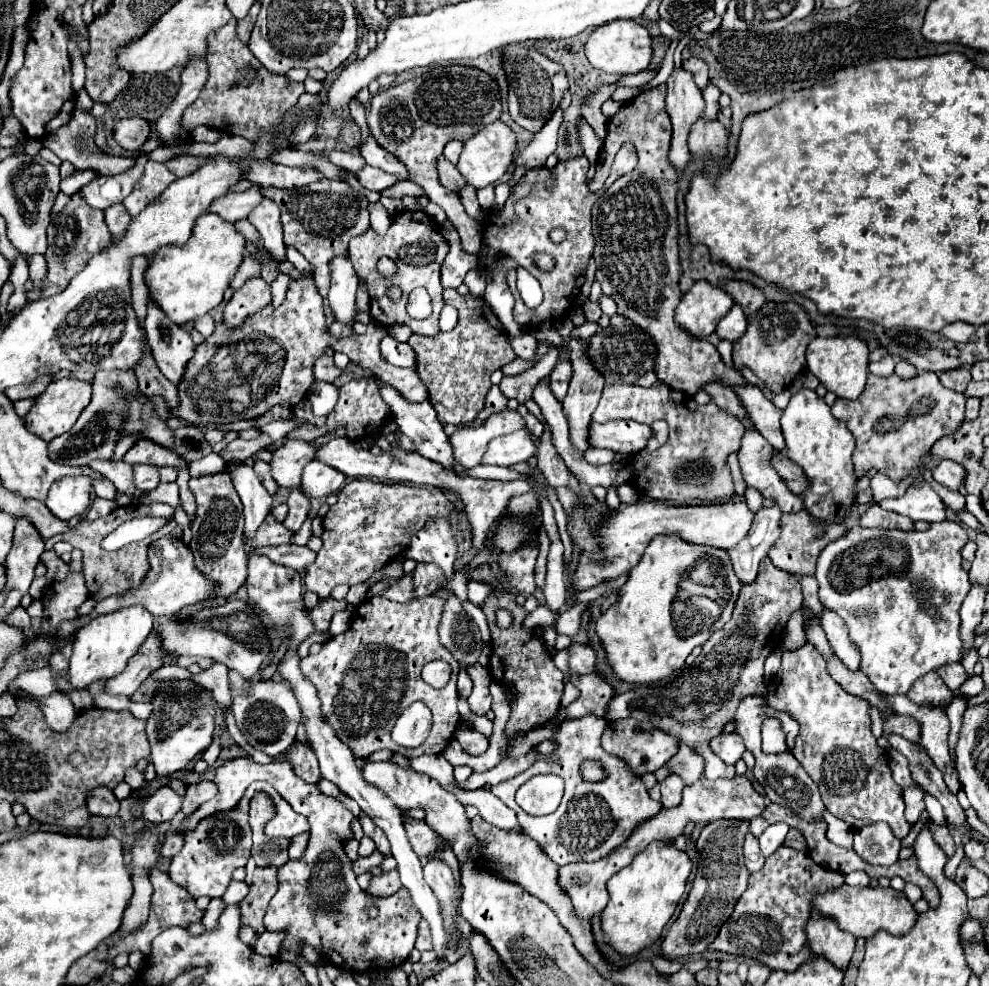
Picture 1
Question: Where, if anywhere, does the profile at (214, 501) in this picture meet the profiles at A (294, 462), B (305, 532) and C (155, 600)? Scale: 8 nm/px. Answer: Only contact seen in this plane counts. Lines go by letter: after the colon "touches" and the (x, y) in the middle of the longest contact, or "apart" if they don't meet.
A: apart
B: apart
C: touches (201, 570)

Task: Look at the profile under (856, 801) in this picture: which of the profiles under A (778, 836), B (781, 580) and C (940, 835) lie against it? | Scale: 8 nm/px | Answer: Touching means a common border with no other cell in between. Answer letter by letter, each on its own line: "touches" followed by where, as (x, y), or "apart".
A: apart
B: touches (767, 689)
C: apart

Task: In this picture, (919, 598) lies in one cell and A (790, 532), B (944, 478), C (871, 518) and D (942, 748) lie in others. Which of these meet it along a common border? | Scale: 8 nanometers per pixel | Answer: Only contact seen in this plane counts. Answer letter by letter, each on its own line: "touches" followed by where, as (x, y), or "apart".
A: touches (824, 548)
B: apart
C: touches (885, 528)
D: touches (893, 694)

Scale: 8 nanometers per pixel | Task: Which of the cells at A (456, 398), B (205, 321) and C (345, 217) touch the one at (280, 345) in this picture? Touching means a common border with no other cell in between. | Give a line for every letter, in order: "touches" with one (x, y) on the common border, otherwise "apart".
A: touches (422, 381)
B: touches (212, 330)
C: touches (321, 297)

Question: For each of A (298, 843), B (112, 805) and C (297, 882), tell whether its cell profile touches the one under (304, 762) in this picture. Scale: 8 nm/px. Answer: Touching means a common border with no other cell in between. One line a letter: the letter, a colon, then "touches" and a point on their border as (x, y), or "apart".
A: apart
B: apart
C: touches (294, 772)

